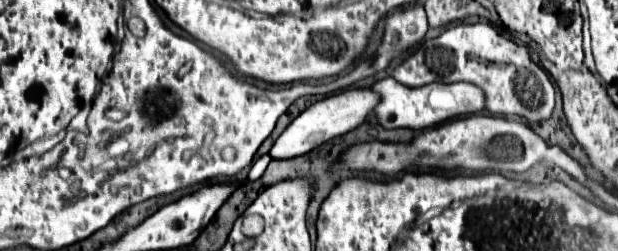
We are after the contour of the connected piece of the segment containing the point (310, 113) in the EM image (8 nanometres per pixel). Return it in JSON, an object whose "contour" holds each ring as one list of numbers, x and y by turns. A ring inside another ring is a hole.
{"contour":[[351,88,351,90,343,90,339,94,333,94,329,98,323,98,319,102,311,104,305,112,301,112,285,128,285,132,277,138,277,142,273,144,269,154,271,154,271,158,279,158,279,160,303,156,303,154,311,152,313,148,325,144,327,140,355,130,375,110,375,104,379,104,379,94,371,92,371,88]]}

